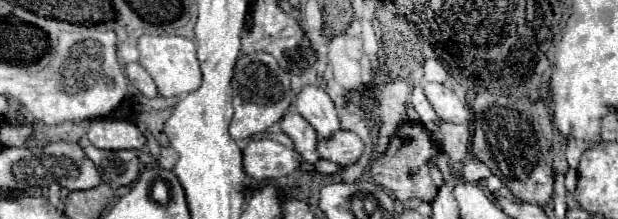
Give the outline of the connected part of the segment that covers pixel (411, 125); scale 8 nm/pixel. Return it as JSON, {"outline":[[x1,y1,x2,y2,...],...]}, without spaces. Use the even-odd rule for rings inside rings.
{"outline":[[404,121,390,139,386,151,376,155,376,159,372,161,370,175,378,185,394,193,400,201,422,199,430,203,438,193,438,187,430,177,430,167,438,167,438,155,440,149,434,143,432,133,420,121]]}

